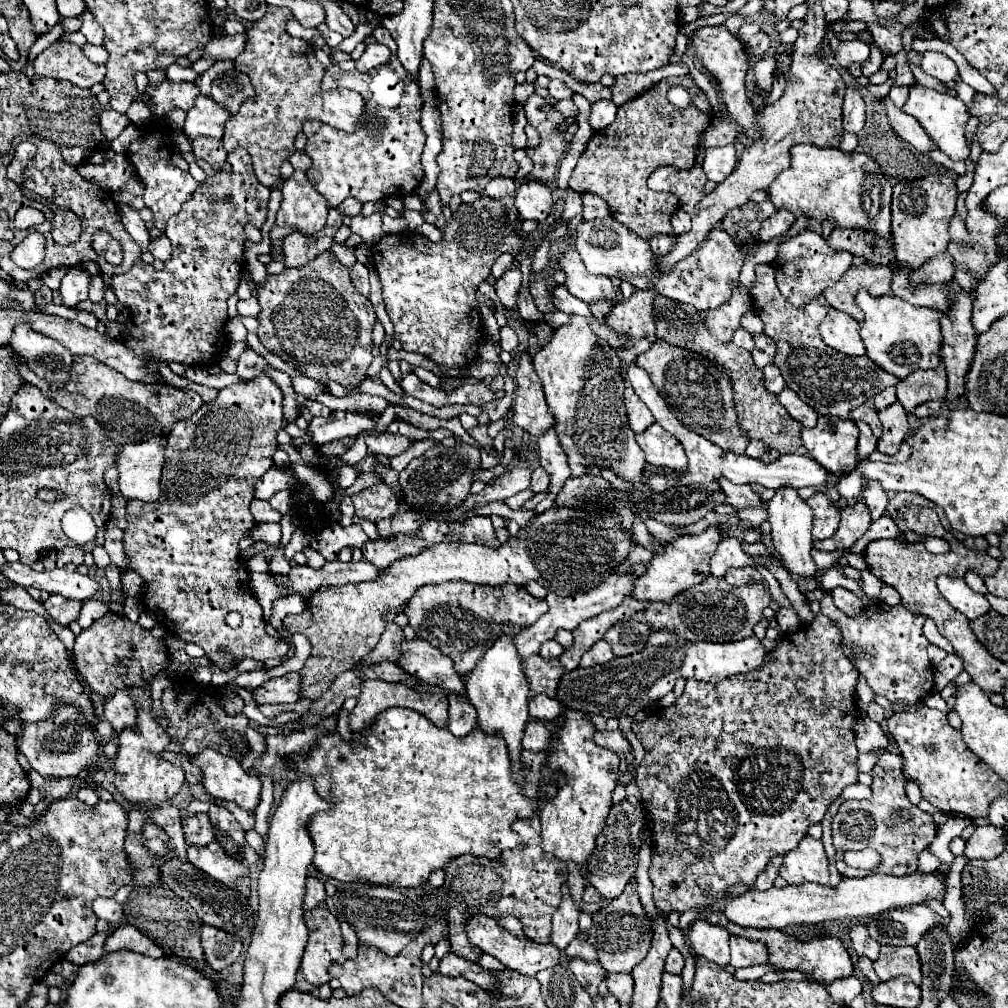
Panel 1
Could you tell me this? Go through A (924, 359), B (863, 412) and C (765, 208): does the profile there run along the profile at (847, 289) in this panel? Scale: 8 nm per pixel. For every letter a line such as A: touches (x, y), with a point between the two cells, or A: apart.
A: touches (868, 293)
B: apart
C: apart

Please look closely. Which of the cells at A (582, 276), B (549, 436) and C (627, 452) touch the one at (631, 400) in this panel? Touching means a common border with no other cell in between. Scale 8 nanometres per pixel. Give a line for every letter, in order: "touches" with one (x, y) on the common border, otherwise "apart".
A: apart
B: apart
C: touches (625, 411)

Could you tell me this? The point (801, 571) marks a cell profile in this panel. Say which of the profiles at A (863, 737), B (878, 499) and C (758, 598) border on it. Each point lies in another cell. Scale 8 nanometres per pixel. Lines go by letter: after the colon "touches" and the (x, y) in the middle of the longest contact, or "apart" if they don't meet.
A: apart
B: apart
C: apart

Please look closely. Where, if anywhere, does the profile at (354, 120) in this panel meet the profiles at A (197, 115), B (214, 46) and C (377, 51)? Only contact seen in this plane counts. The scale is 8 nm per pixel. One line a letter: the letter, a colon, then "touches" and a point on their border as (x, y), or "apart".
A: touches (224, 127)
B: touches (245, 47)
C: apart

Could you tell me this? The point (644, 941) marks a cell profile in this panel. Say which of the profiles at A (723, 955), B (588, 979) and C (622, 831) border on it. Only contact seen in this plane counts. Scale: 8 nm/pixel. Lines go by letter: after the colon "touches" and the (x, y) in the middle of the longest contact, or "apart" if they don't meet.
A: apart
B: touches (603, 967)
C: touches (621, 891)

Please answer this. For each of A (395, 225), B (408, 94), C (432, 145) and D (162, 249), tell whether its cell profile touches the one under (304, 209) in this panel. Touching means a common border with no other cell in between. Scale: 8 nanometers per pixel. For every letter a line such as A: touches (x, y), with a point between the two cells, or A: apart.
A: apart
B: touches (317, 189)
C: apart
D: apart

